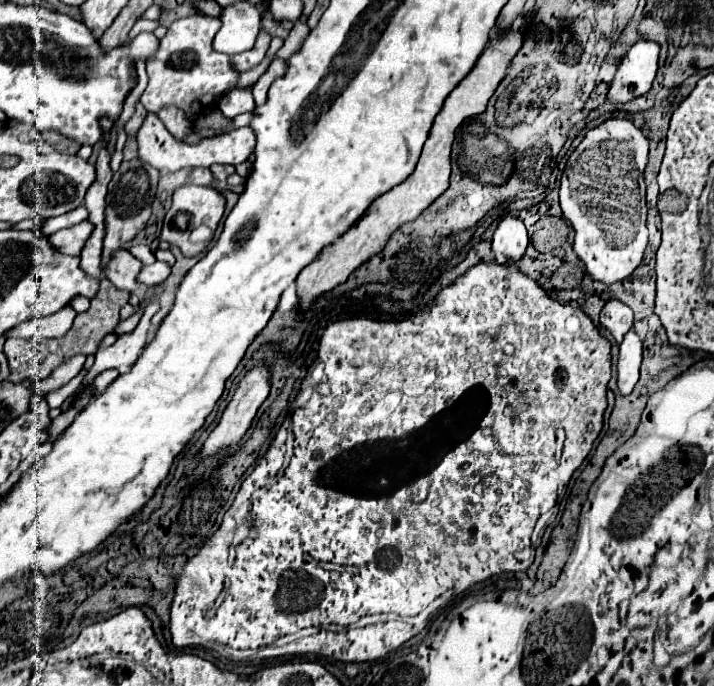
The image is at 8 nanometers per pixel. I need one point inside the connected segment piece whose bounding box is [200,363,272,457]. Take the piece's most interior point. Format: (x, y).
(254, 387)

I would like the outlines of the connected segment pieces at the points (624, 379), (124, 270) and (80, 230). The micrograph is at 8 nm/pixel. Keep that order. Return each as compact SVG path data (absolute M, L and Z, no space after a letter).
M630 329L624 335L624 341L620 343L620 355L618 355L618 389L622 395L630 395L640 373L642 363L642 341L636 335L634 329Z
M116 249L112 259L106 263L106 267L102 267L102 273L118 289L126 289L128 293L136 293L138 291L136 275L140 273L140 269L142 269L142 263L138 259L134 259L126 249Z
M82 221L74 227L60 229L52 233L48 239L50 239L50 245L56 247L60 253L80 255L80 249L86 243L86 237L90 237L90 221Z

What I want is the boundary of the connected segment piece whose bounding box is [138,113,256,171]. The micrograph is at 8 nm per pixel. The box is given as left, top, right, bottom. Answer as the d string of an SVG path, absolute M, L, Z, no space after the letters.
M148 113L138 131L140 159L160 171L178 171L182 167L210 167L214 163L238 165L238 163L244 163L254 153L254 145L256 145L256 139L254 139L254 131L250 127L242 127L238 131L232 131L232 133L226 133L226 135L220 135L214 139L202 139L196 145L186 145L182 141L176 141L168 133L168 129L164 127L164 123L158 119L156 113Z

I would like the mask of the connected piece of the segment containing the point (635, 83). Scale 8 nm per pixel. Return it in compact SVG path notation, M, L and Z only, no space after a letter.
M636 41L618 61L616 75L610 83L608 99L614 103L626 103L640 97L652 87L658 71L660 45L654 41Z

